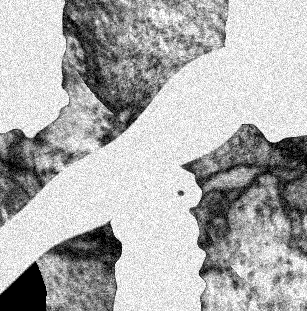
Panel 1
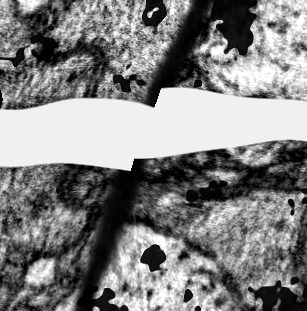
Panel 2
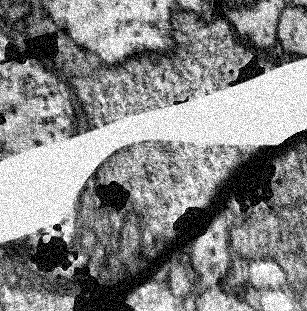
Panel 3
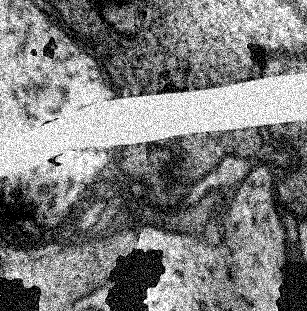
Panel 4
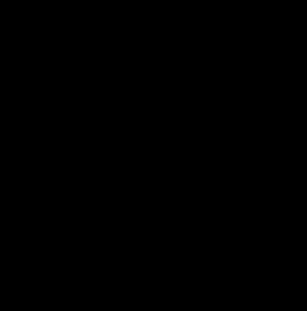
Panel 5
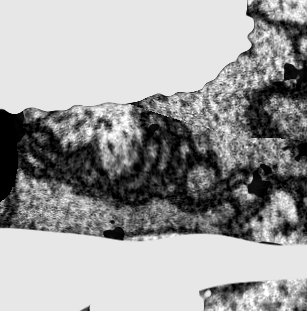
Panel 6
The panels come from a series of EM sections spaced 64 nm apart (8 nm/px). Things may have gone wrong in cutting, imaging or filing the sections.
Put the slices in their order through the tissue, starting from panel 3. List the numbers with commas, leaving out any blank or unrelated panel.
3, 2, 4, 1, 6

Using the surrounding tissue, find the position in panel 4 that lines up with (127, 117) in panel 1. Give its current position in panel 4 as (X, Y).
(153, 151)

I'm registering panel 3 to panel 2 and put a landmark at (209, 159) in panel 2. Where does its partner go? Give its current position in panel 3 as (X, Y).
(84, 236)

